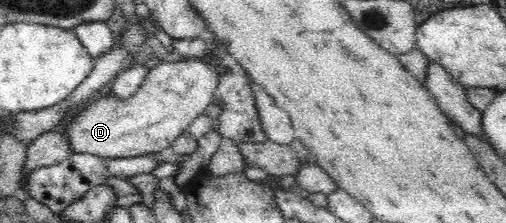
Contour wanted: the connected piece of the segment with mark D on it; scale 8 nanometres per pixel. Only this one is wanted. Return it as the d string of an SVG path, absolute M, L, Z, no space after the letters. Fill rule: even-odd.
M186 57L185 61L168 62L162 61L158 65L149 69L148 74L145 76L144 82L141 87L136 91L136 94L132 98L120 99L113 94L108 94L104 98L90 102L80 114L77 116L70 116L70 122L66 124L64 128L66 137L68 137L68 143L72 153L88 153L94 154L101 158L135 158L138 156L145 156L148 154L159 153L163 148L170 147L182 134L184 130L189 128L189 125L194 122L195 118L204 114L206 107L214 102L216 98L216 92L219 83L220 74L215 71L215 60L213 58L192 58Z

